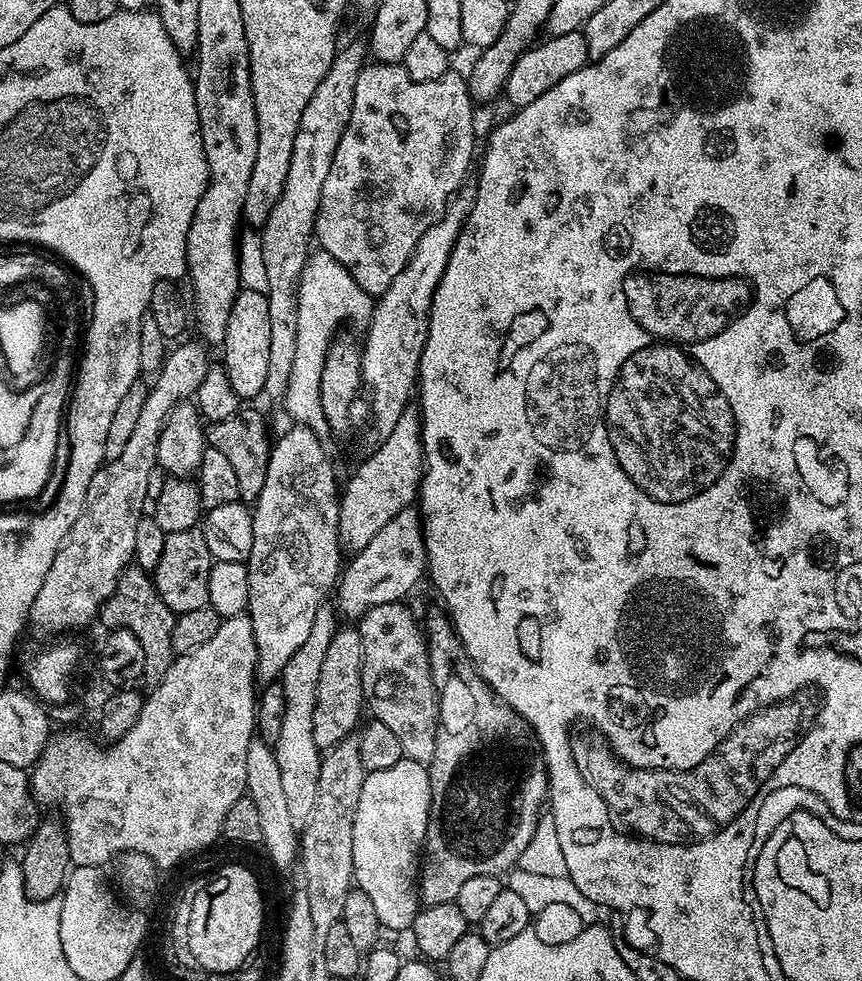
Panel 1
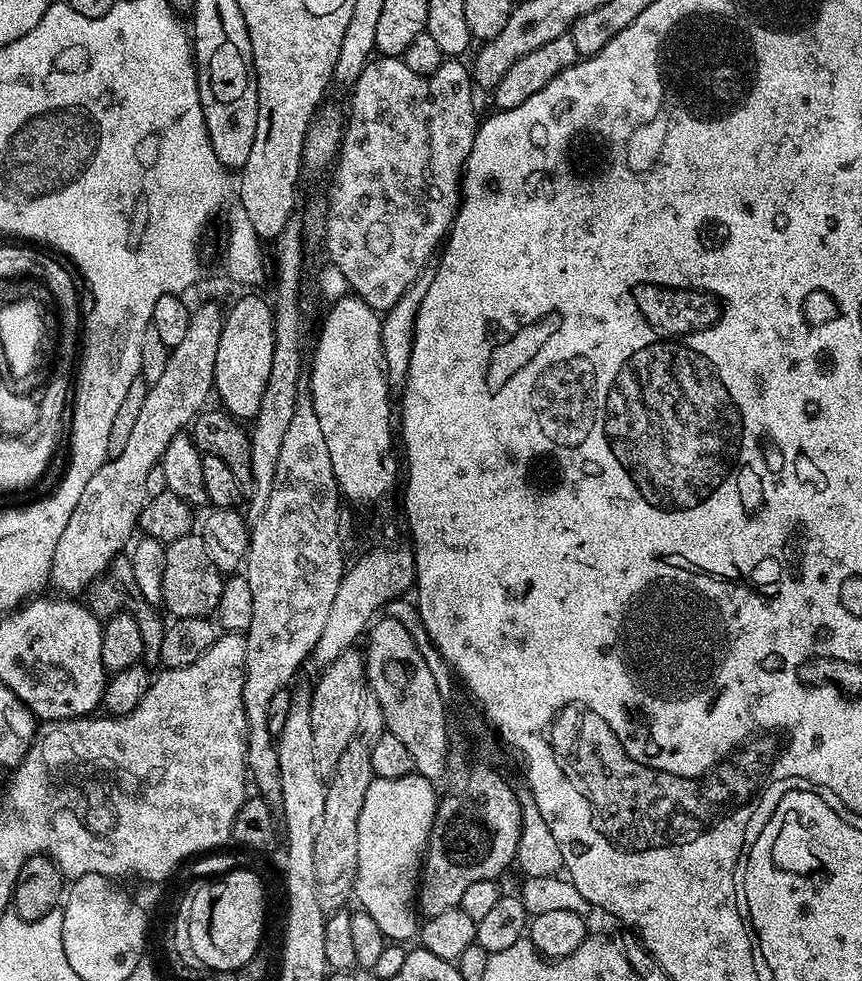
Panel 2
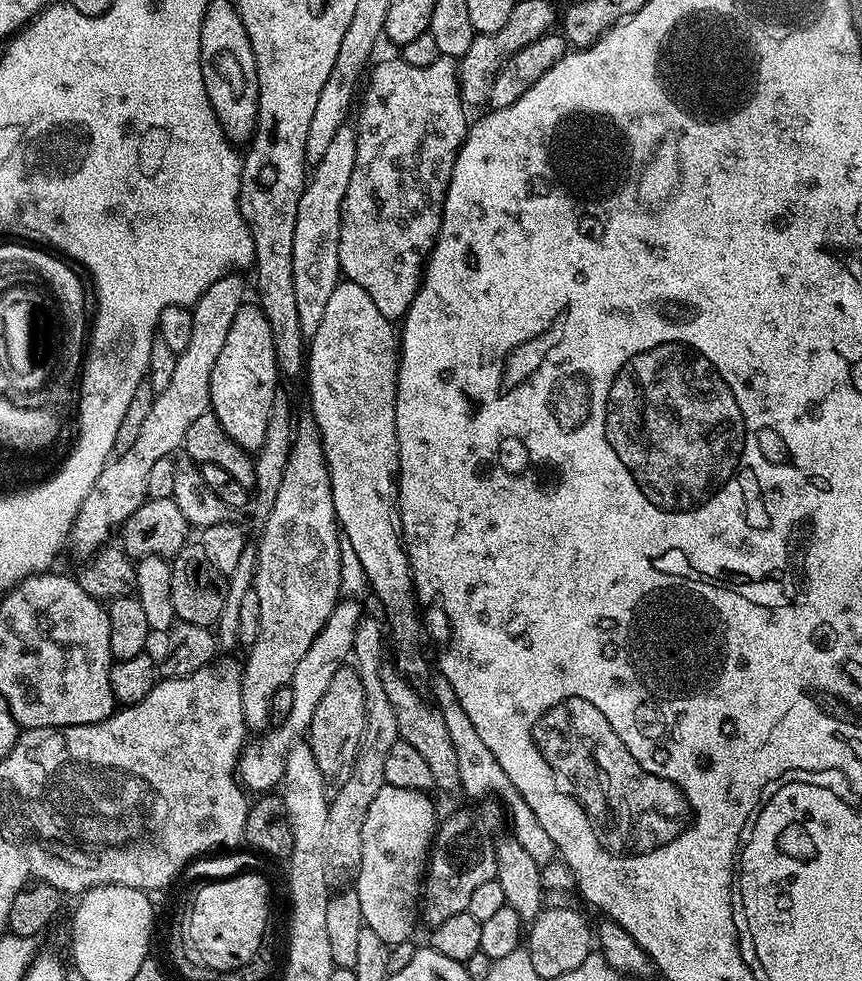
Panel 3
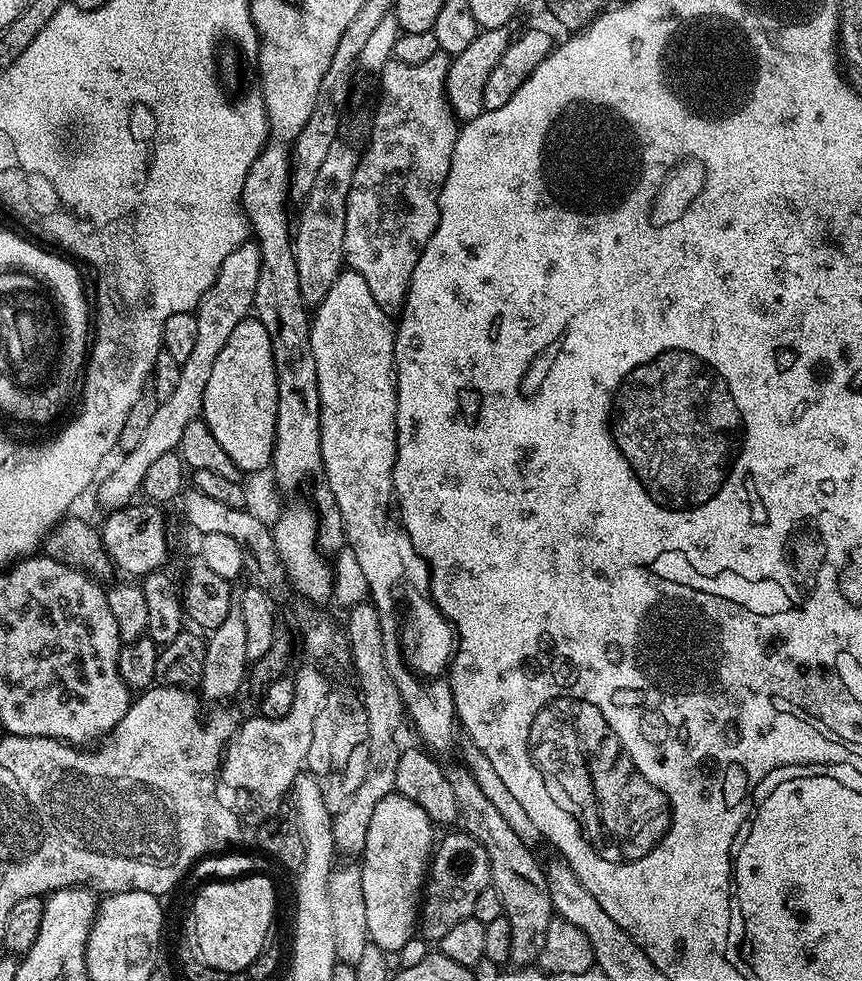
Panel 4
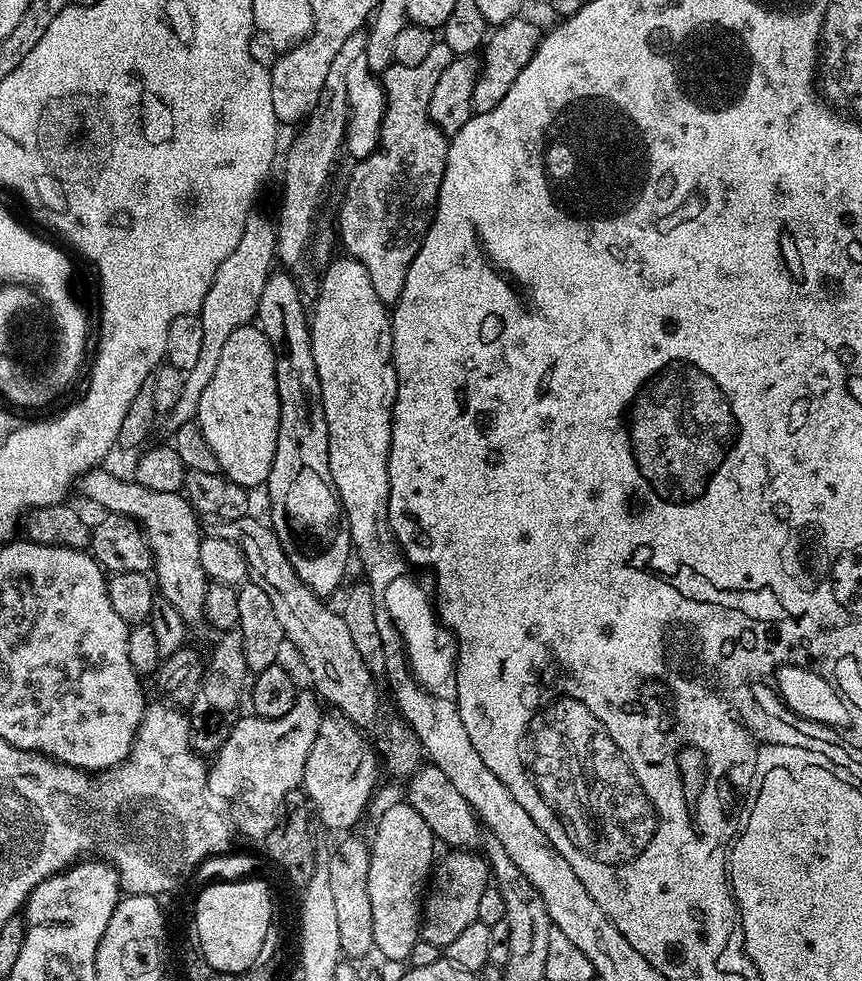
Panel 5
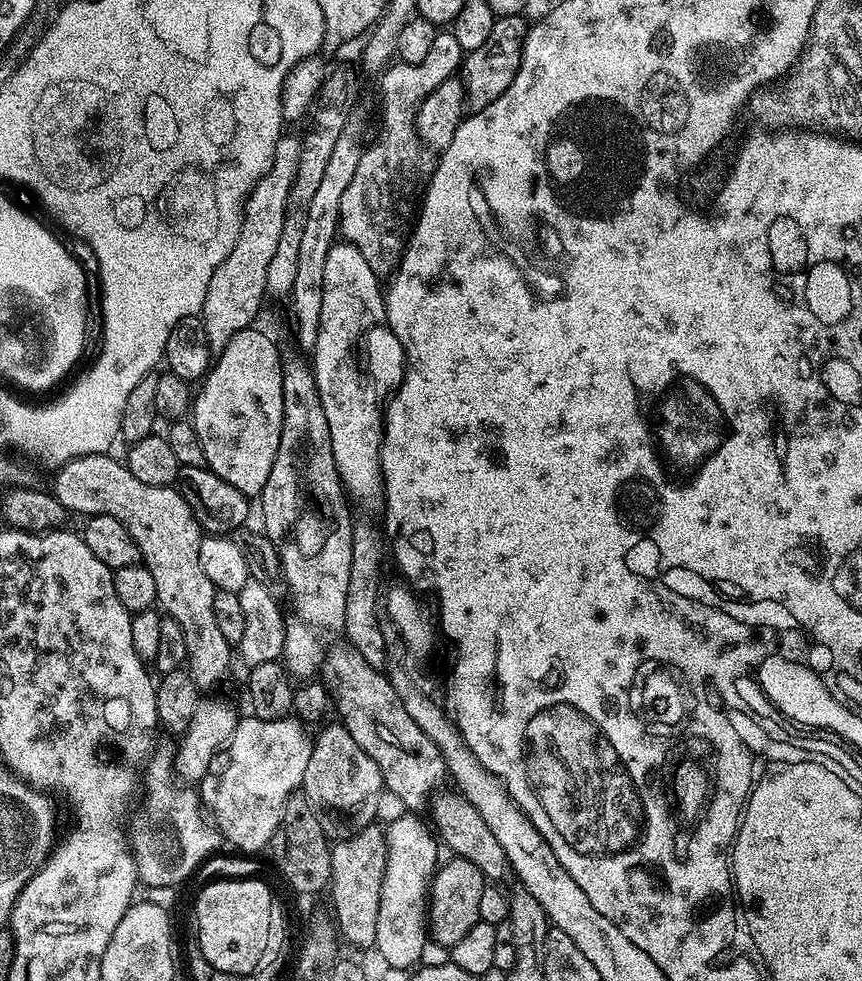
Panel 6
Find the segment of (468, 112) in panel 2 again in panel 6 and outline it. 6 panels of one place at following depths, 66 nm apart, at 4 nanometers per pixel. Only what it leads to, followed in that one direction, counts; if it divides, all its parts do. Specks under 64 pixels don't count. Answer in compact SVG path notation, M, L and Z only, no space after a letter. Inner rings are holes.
M450 30L437 31L426 58L417 64L393 62L379 73L380 137L365 147L354 178L342 194L339 235L366 258L370 270L381 278L395 273L412 234L424 191L432 181L437 157L416 129L416 115L425 98L442 81L459 73L465 57L458 38Z

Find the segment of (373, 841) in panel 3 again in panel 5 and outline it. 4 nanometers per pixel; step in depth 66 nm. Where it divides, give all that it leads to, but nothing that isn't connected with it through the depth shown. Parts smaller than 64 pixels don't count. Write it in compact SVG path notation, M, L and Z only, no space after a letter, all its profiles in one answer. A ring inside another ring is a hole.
M407 802L392 804L380 816L376 833L370 836L370 910L374 914L374 948L383 959L407 961L420 939L422 897L434 868L434 837L430 826L422 822L422 814Z

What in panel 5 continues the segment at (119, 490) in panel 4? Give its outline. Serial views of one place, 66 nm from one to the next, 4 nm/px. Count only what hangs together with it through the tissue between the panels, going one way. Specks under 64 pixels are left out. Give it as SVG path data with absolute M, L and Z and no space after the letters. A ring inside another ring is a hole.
M259 210L253 211L242 230L238 246L234 246L234 254L230 254L230 258L218 266L210 290L200 307L198 315L202 322L202 351L194 367L184 373L182 398L178 398L174 410L167 413L169 429L174 430L195 421L202 390L210 386L210 378L214 378L214 370L218 370L218 358L222 358L222 346L226 346L226 338L230 338L230 334L234 334L240 325L252 324L256 319L258 298L262 298L262 286L266 286L272 275L275 260L276 230L273 221L269 217L267 220Z

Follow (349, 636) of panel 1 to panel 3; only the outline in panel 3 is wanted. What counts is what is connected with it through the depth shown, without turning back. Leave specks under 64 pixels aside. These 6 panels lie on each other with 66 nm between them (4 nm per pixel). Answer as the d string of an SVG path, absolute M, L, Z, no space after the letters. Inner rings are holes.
M341 666L330 678L330 686L326 686L326 694L322 694L322 702L314 710L314 718L306 733L306 742L314 750L314 762L318 762L318 770L322 770L325 781L339 786L350 778L352 767L356 761L355 751L349 750L348 744L355 745L364 734L366 726L366 698L362 694L362 678L358 678L355 667Z

